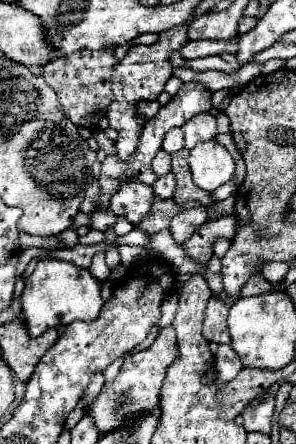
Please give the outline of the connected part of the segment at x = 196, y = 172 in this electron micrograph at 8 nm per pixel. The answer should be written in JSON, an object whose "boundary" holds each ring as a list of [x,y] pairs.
{"boundary":[[[212,139],[198,143],[190,151],[190,169],[192,179],[200,189],[214,191],[232,177],[234,159],[220,143]]]}

